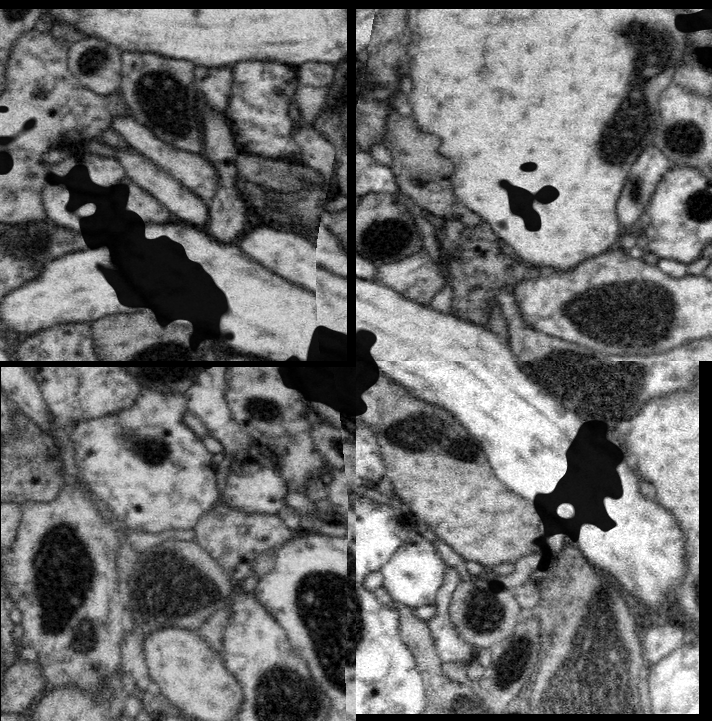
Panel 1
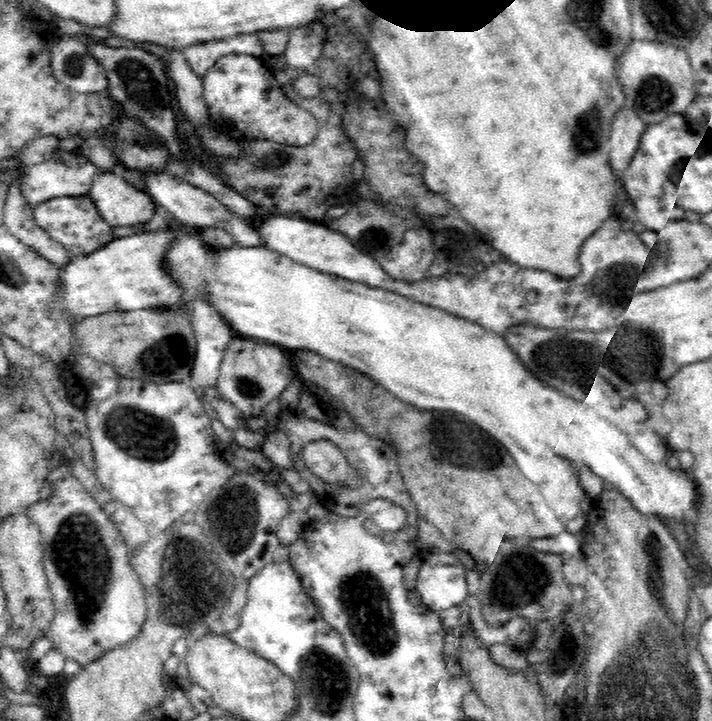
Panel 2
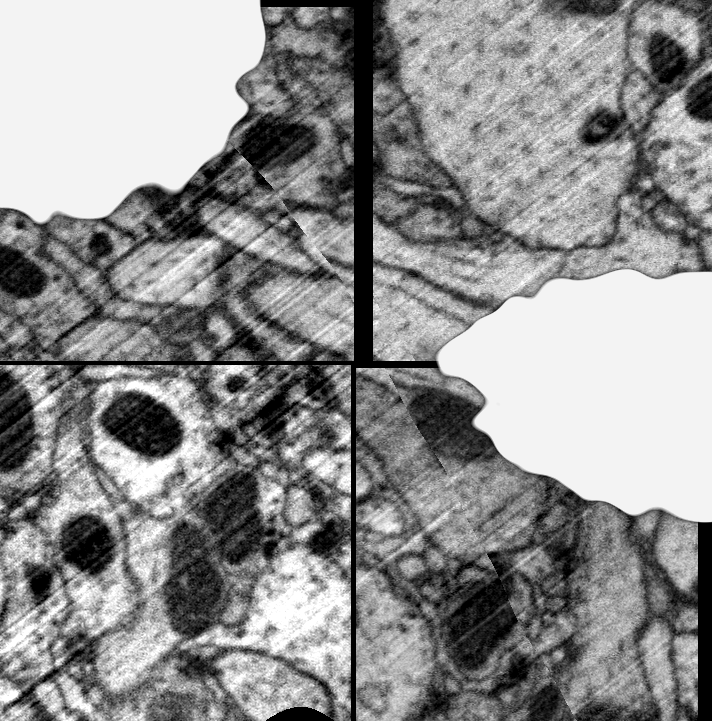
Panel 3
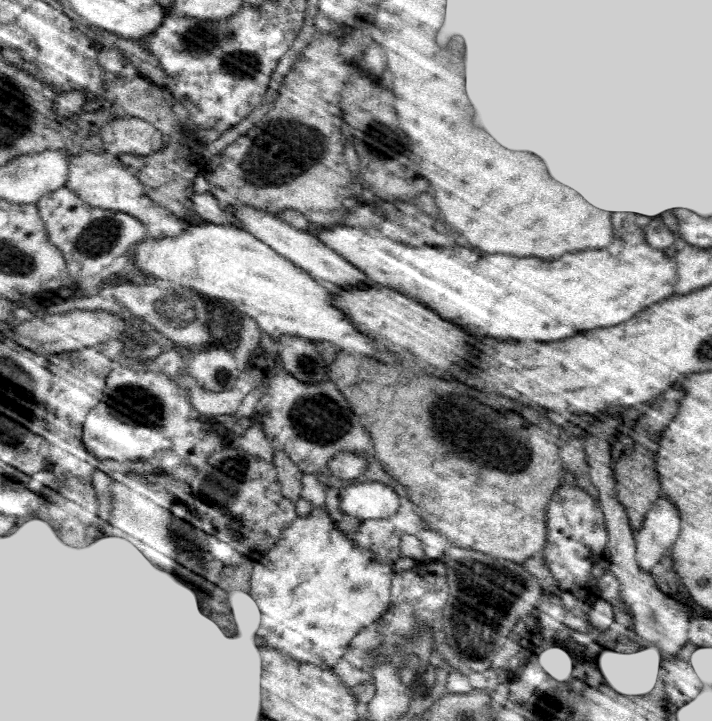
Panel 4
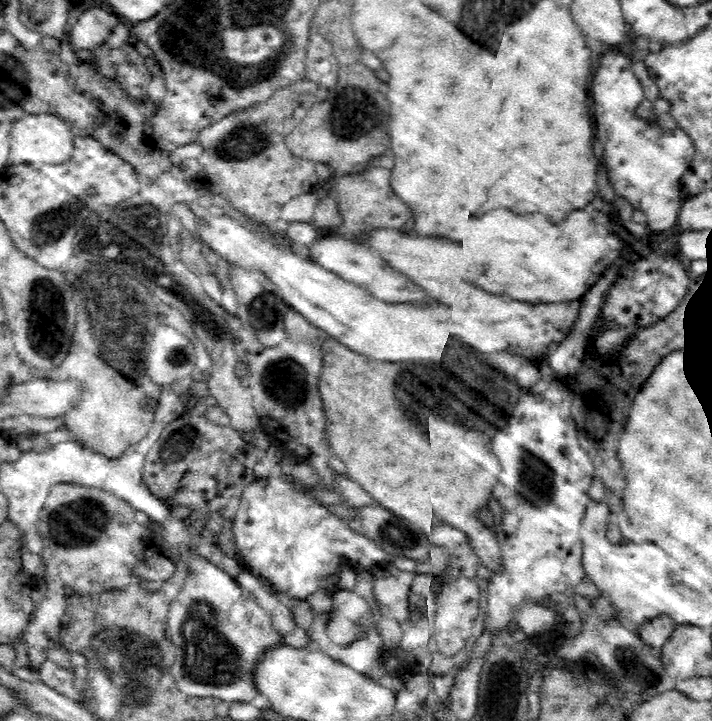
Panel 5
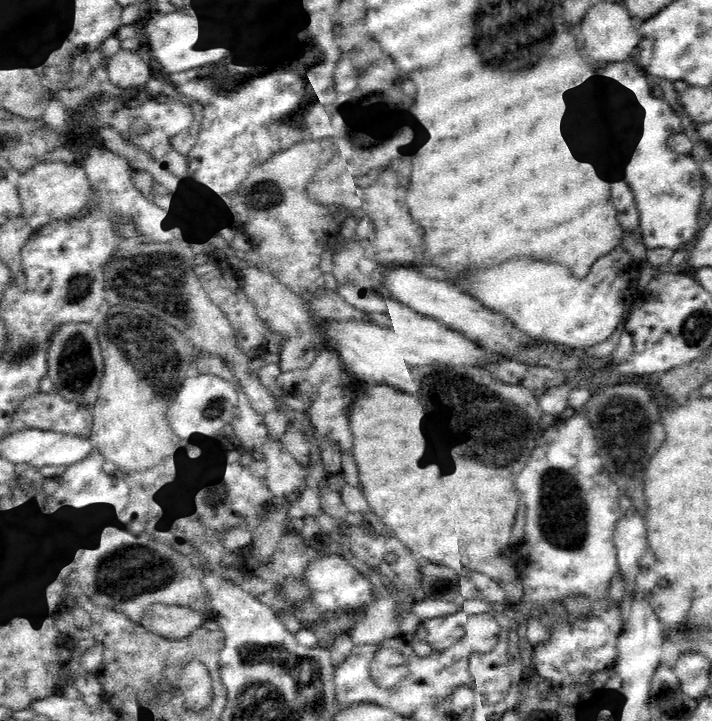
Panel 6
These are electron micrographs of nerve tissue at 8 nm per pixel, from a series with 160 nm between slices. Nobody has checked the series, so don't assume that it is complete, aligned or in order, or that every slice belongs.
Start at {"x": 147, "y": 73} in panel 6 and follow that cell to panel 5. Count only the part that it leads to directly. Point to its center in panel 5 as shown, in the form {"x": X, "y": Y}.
{"x": 96, "y": 25}

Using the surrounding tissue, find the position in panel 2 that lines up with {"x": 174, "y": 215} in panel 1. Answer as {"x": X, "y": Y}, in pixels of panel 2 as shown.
{"x": 167, "y": 204}

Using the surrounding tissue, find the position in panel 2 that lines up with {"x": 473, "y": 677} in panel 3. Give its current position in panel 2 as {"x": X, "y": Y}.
{"x": 488, "y": 645}

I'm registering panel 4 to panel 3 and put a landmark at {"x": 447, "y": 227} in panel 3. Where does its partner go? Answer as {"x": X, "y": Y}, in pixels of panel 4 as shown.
{"x": 437, "y": 237}

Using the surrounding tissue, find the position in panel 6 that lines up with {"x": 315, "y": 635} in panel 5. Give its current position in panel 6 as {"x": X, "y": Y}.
{"x": 359, "y": 679}

